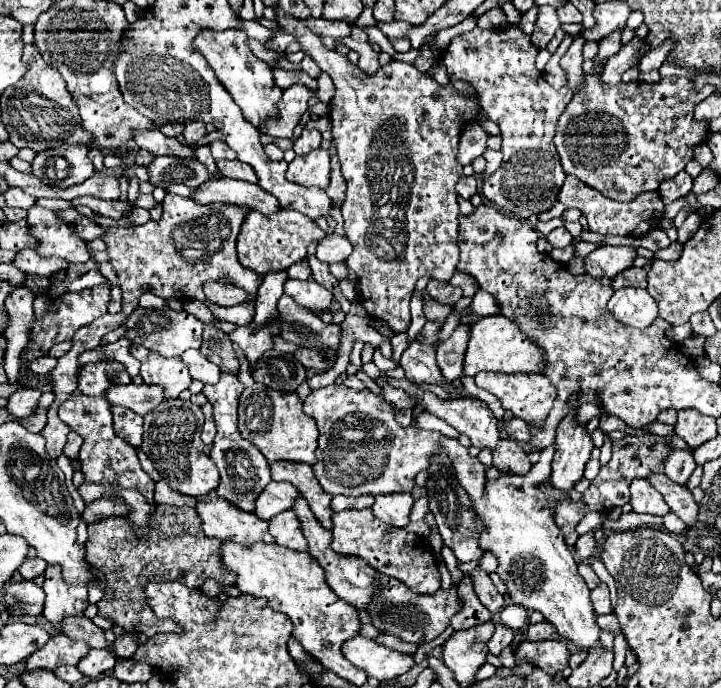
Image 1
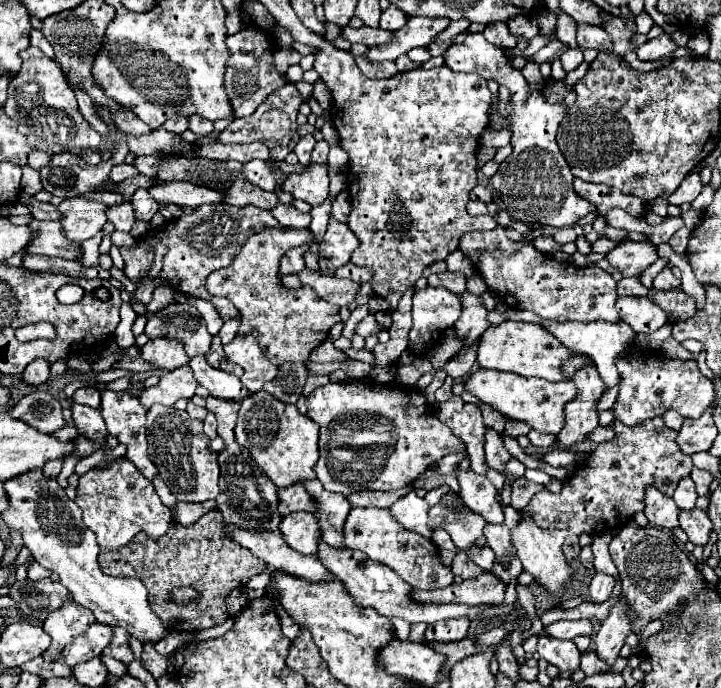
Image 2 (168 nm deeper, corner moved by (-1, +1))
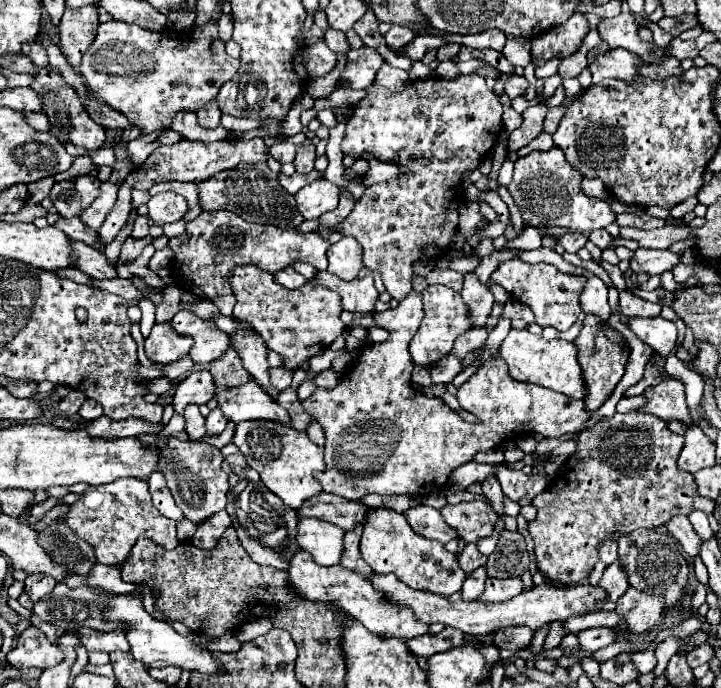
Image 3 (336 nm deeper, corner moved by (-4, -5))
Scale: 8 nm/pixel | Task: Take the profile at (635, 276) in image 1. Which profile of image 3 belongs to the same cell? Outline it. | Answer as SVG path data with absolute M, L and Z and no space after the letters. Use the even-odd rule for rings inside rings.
M619 292L619 304L621 304L621 312L629 318L629 316L657 316L661 312L661 304L653 304L647 302L631 292Z

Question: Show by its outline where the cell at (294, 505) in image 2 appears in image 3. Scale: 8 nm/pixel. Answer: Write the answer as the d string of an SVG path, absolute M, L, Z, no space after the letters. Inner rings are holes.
M321 492L311 500L305 500L303 506L297 510L299 518L319 518L331 522L343 530L351 530L357 522L365 522L367 508L361 502L349 502L341 496L331 496Z

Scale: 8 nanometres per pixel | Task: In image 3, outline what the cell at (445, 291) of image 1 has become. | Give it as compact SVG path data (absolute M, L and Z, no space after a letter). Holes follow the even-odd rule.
M431 270L427 274L427 282L429 284L443 284L443 286L449 286L455 292L459 292L463 286L463 274L459 274L455 270Z

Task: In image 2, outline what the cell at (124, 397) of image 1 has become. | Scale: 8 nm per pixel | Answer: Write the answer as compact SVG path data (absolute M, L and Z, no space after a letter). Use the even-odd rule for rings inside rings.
M182 366L178 370L166 372L160 378L158 386L142 390L142 394L138 398L148 408L152 404L156 404L156 402L164 404L164 406L174 406L174 402L178 402L180 398L192 398L194 392L196 392L196 388L198 388L198 382L192 376L190 366Z

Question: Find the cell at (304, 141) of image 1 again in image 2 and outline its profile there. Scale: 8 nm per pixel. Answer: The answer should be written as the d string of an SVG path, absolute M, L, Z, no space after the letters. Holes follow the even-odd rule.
M312 134L302 136L302 138L294 144L292 152L298 156L298 162L300 162L302 166L308 166L308 164L310 164L310 152L312 152L314 144L316 144L316 140L314 140L314 136L312 136Z

